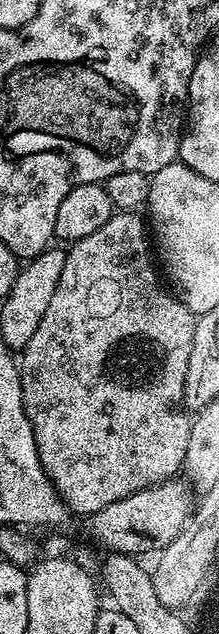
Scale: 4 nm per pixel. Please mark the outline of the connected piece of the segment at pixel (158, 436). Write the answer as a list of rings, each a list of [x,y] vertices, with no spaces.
[[[114,211],[113,217],[103,226],[99,226],[95,234],[87,234],[87,238],[72,241],[65,254],[65,265],[63,275],[59,277],[59,286],[51,297],[51,306],[47,306],[47,314],[43,314],[39,330],[35,330],[31,342],[27,342],[27,346],[19,356],[23,402],[33,427],[39,458],[49,479],[56,486],[57,493],[74,513],[98,512],[111,502],[119,502],[119,498],[127,498],[139,490],[149,488],[152,484],[161,484],[164,480],[176,477],[182,471],[187,454],[191,420],[181,413],[181,408],[183,409],[185,404],[187,358],[191,358],[191,342],[195,342],[197,316],[168,287],[161,288],[160,282],[157,281],[159,268],[153,265],[153,256],[149,253],[151,236],[147,231],[146,221],[142,217],[141,221],[137,216],[139,215],[136,211]]]

